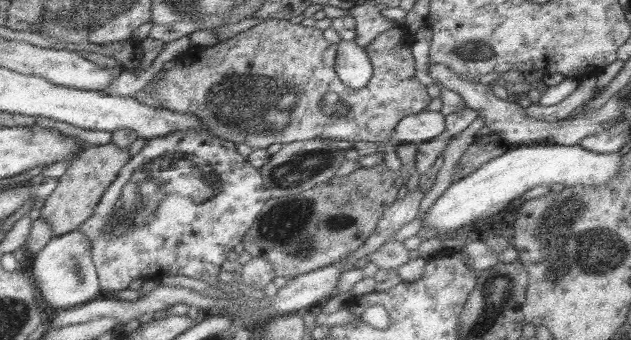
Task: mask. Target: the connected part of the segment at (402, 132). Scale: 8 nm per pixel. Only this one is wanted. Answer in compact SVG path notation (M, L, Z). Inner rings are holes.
M423 111L410 114L398 122L389 142L398 147L405 143L421 144L432 141L446 130L446 117L440 112Z

